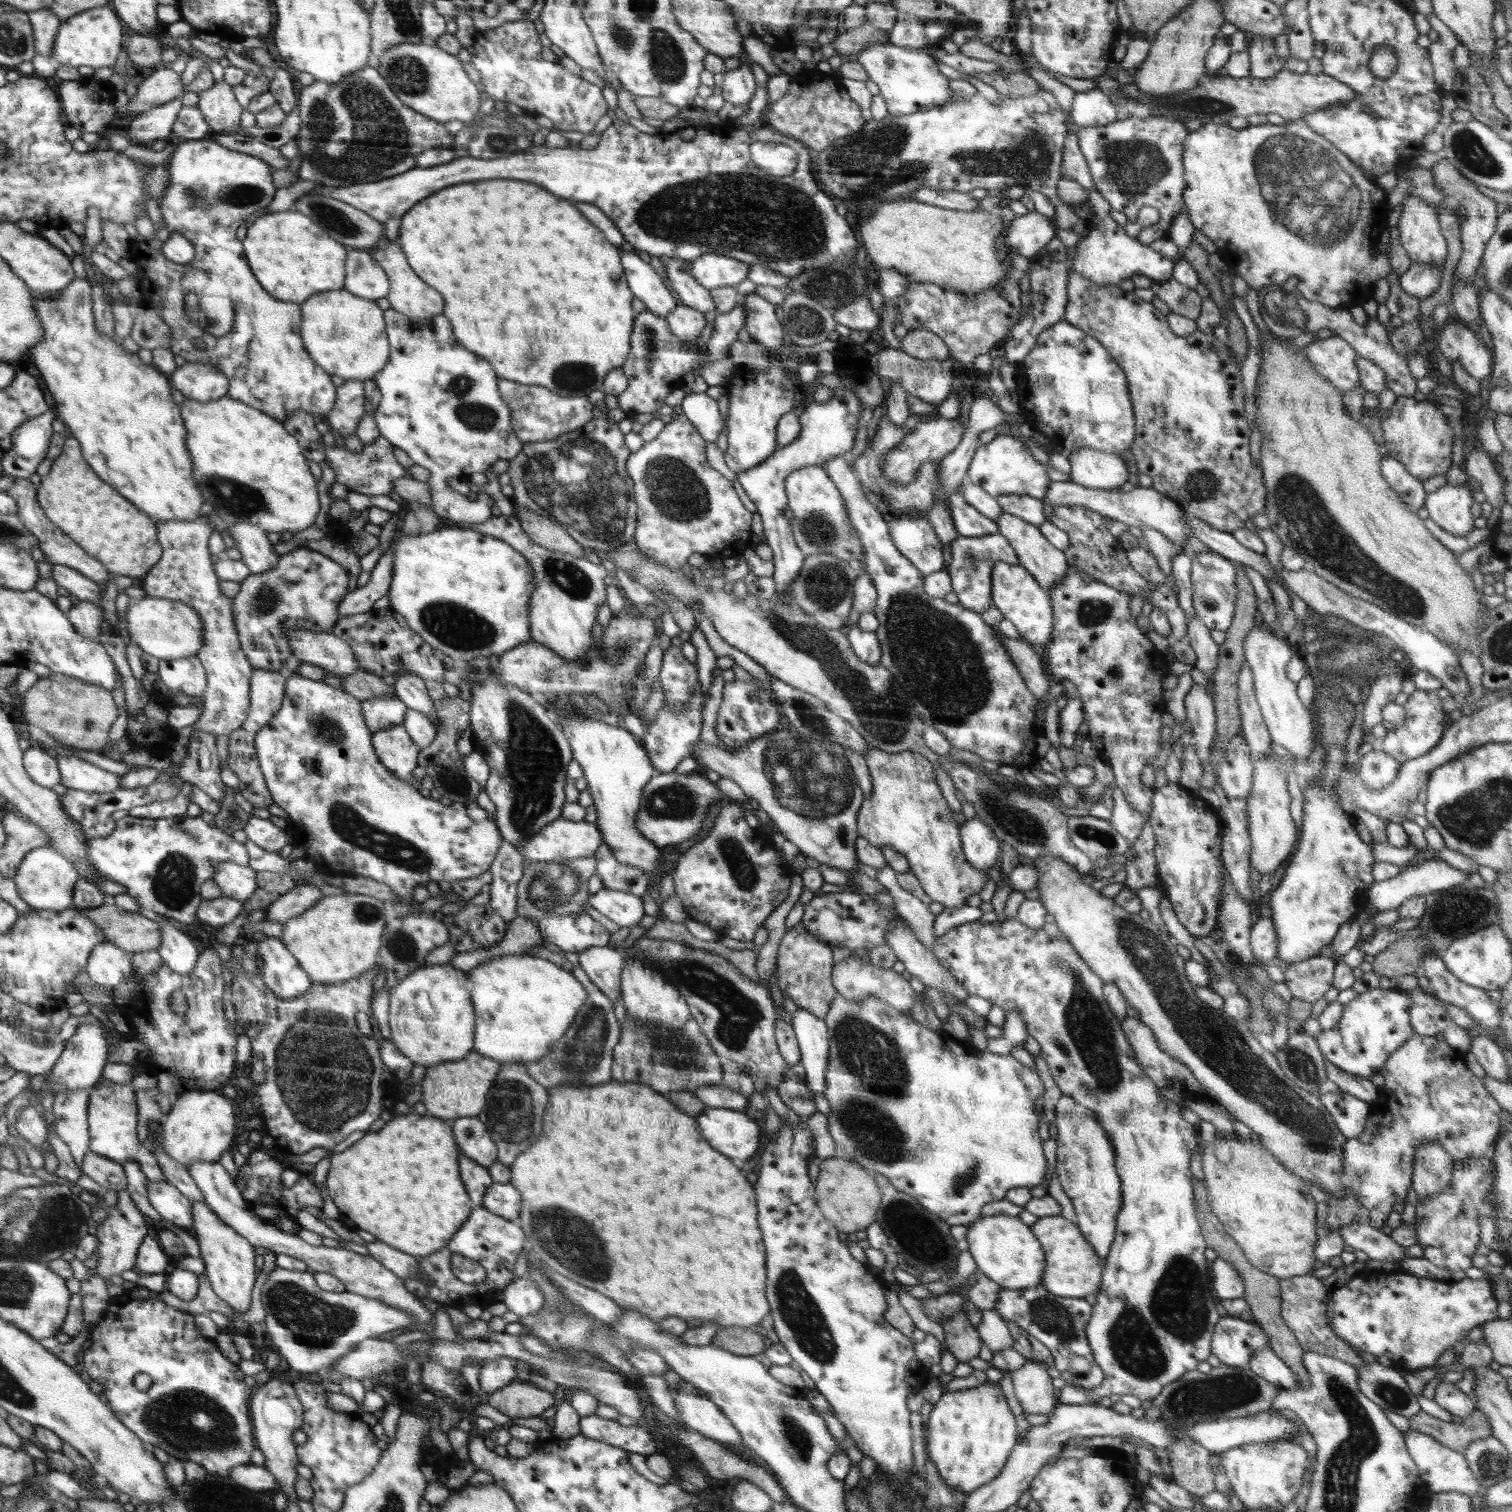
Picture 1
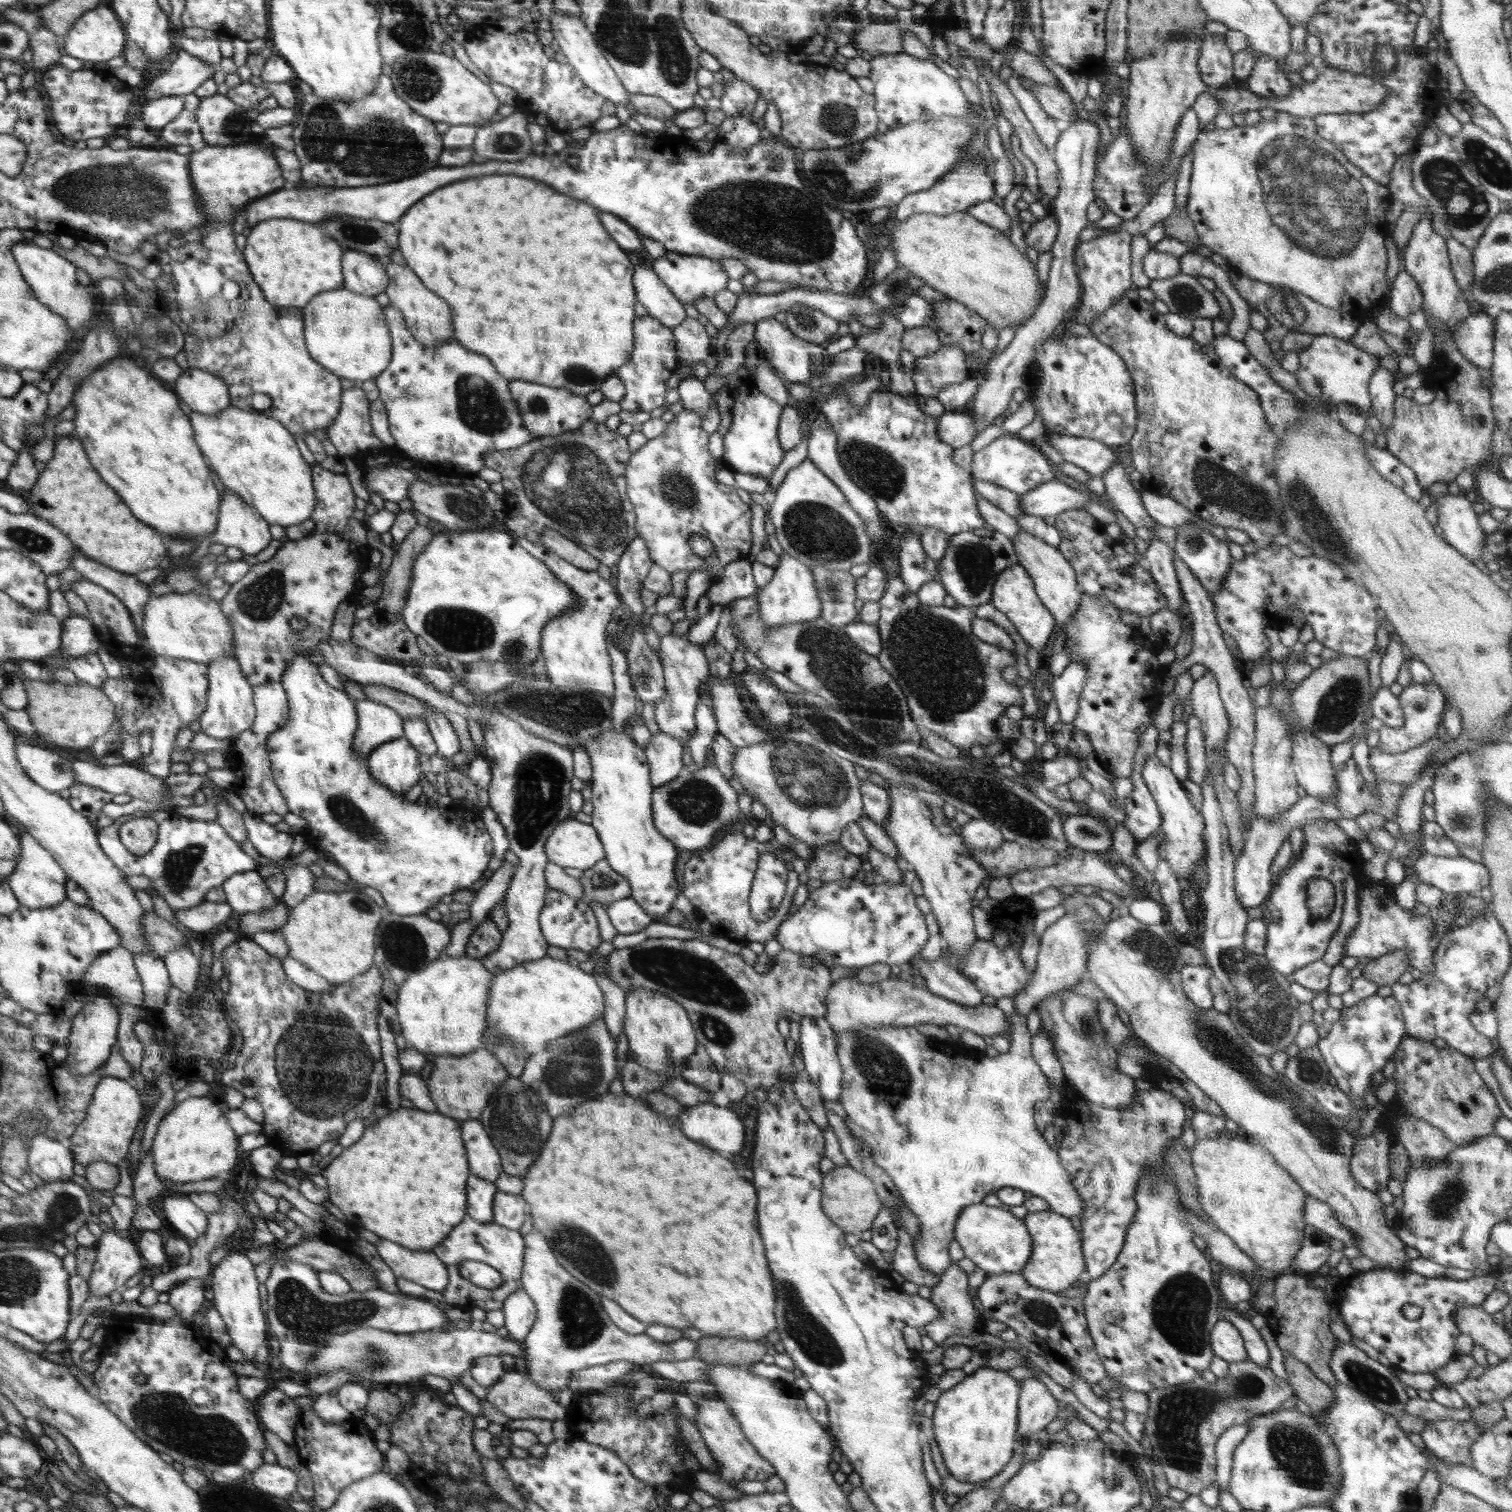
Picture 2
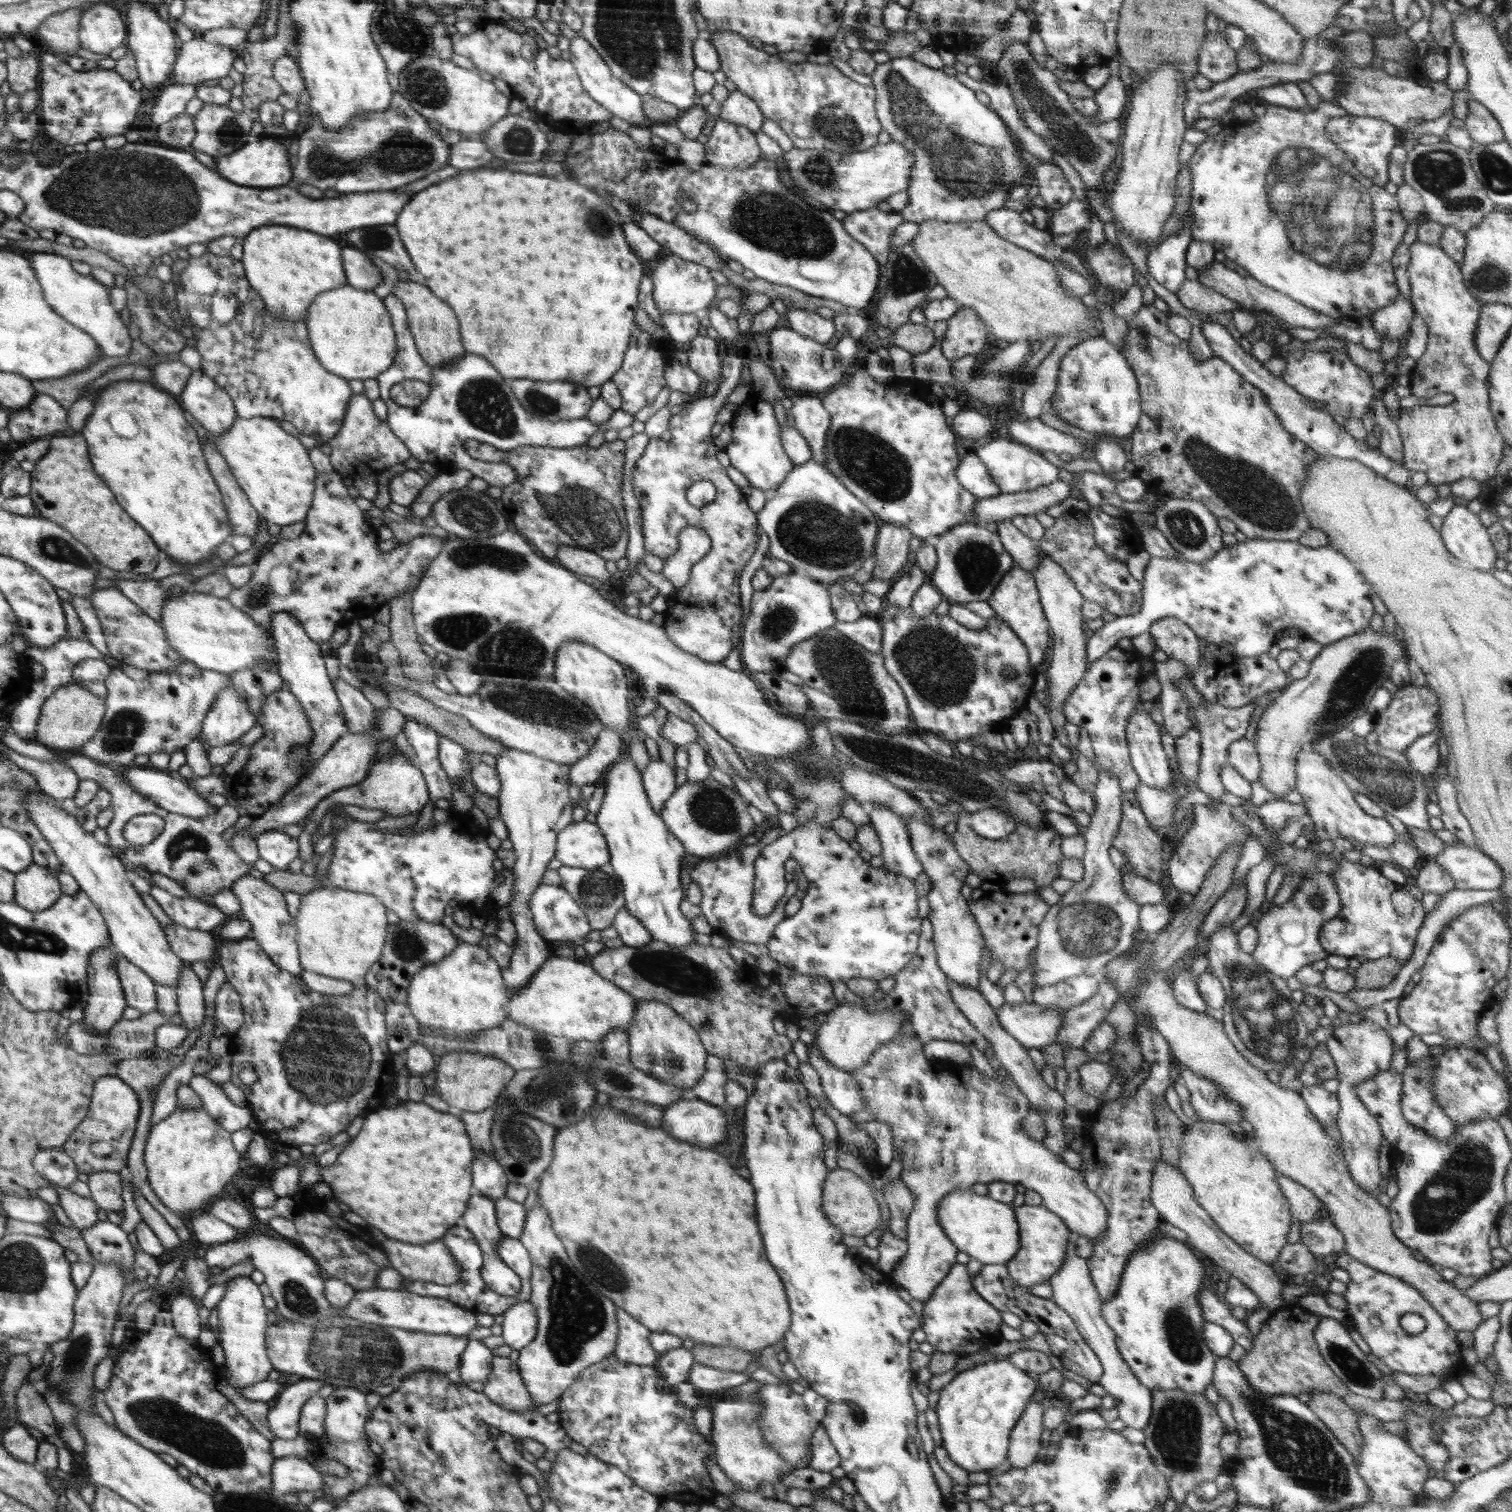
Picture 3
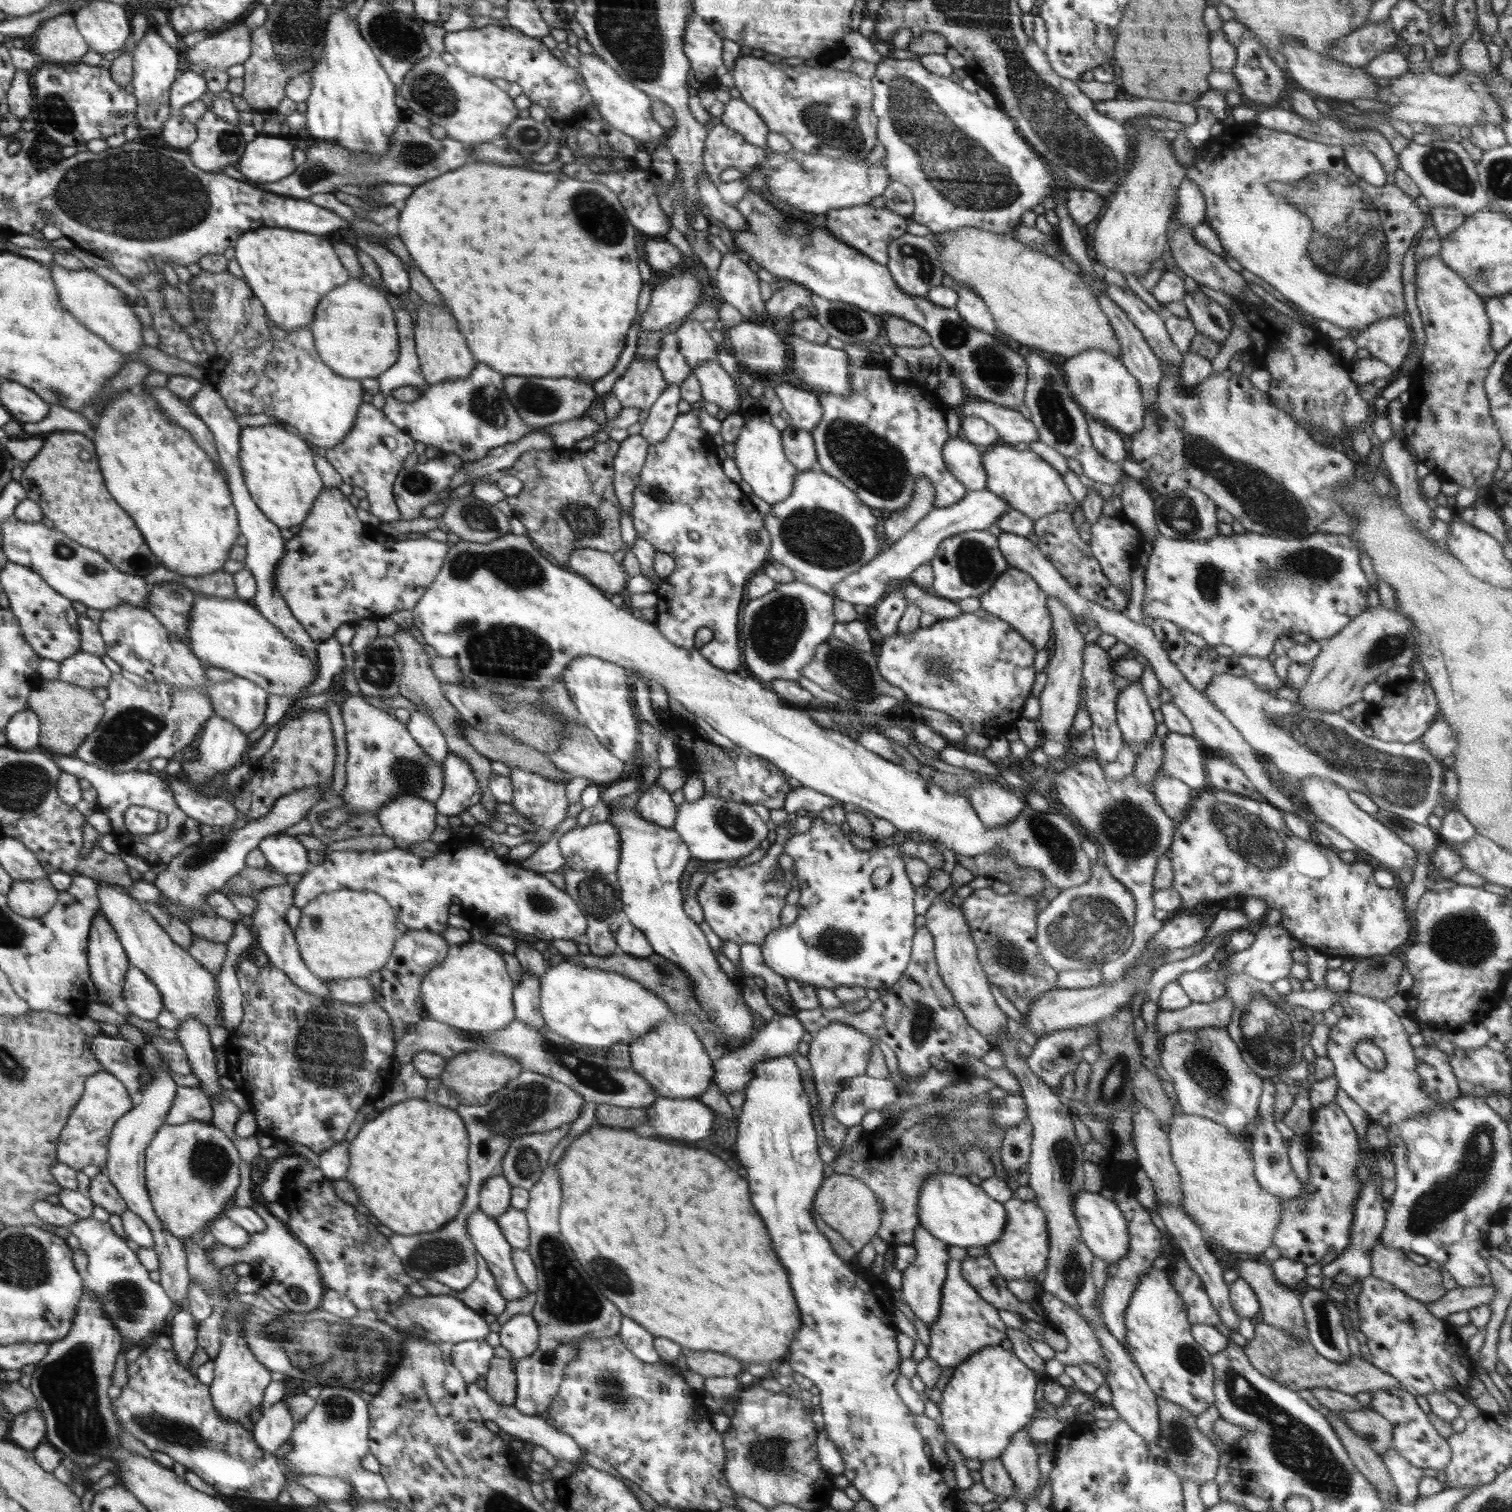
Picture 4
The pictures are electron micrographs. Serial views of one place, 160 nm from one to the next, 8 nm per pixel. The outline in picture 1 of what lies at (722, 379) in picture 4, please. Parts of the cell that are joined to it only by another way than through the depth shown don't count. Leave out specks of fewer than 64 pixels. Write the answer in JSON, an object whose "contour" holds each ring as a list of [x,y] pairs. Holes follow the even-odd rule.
{"contour":[[[682,303],[675,306],[675,310],[665,318],[670,324],[670,328],[680,340],[690,342],[700,336],[704,330],[704,314],[699,309],[692,308],[691,305]]]}

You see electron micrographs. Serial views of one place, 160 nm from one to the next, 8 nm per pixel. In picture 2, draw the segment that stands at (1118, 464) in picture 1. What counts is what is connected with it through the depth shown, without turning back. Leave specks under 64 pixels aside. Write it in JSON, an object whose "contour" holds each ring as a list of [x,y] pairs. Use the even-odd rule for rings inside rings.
{"contour":[[[1050,433],[1042,437],[1047,436],[1047,441],[1052,445],[1052,448],[1056,448],[1062,458],[1065,461],[1071,462],[1076,466],[1085,470],[1090,476],[1101,477],[1104,476],[1104,473],[1114,464],[1118,463],[1118,459],[1114,455],[1114,452],[1110,449],[1107,444],[1101,443],[1099,440],[1092,440],[1086,437],[1081,436],[1070,436],[1062,433]]]}

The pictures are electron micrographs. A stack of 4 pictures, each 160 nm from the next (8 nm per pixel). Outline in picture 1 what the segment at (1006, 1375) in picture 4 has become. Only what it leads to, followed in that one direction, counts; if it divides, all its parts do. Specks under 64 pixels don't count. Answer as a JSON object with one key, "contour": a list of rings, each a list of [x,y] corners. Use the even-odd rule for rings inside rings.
{"contour":[[[989,1380],[974,1388],[944,1392],[933,1404],[928,1418],[929,1459],[946,1486],[967,1495],[996,1479],[1020,1433],[1002,1389]]]}

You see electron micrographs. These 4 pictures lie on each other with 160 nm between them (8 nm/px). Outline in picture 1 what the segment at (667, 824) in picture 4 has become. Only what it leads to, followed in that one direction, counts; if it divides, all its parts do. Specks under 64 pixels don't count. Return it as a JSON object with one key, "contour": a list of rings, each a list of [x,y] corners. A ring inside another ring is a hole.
{"contour":[[[699,682],[685,708],[665,708],[664,706],[658,711],[655,721],[652,721],[643,740],[640,740],[655,766],[655,774],[674,772],[674,768],[684,758],[692,755],[693,748],[698,742],[698,734],[702,732],[702,712],[700,712],[702,703],[704,700],[701,694],[701,682]]]}

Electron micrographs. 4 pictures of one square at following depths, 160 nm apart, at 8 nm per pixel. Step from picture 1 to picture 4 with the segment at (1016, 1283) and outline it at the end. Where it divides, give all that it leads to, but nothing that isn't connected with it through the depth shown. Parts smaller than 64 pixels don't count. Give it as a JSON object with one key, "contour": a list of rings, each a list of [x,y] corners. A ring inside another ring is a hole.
{"contour":[[[949,1172],[932,1173],[919,1190],[917,1204],[919,1224],[948,1246],[990,1246],[1000,1240],[1007,1212],[1003,1203],[988,1196],[981,1185],[974,1185],[966,1177]]]}

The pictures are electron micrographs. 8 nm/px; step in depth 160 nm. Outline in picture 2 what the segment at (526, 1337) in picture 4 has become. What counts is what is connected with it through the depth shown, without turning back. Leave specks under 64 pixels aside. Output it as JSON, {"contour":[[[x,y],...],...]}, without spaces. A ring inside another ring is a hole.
{"contour":[[[521,1288],[508,1296],[506,1302],[503,1303],[502,1310],[505,1316],[504,1326],[508,1330],[508,1337],[523,1342],[538,1318],[535,1301],[531,1299],[529,1293],[524,1292]]]}

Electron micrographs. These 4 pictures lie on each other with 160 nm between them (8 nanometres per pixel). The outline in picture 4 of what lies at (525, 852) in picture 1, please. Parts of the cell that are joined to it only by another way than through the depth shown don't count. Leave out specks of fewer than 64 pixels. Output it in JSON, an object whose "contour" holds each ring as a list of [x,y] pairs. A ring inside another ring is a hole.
{"contour":[[[605,820],[562,834],[559,847],[572,870],[616,873],[622,855],[622,837],[619,829]]]}

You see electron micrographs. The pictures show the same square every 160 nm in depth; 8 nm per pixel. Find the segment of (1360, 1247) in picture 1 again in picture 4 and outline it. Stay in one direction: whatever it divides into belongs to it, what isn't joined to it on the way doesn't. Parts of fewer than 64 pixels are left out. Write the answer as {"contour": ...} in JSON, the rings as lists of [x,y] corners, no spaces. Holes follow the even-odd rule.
{"contour":[[[1265,1077],[1262,1081],[1262,1094],[1257,1111],[1261,1116],[1261,1120],[1255,1131],[1252,1132],[1252,1150],[1250,1150],[1254,1161],[1254,1178],[1266,1192],[1271,1192],[1282,1199],[1293,1199],[1300,1194],[1302,1185],[1298,1181],[1292,1165],[1290,1165],[1287,1151],[1288,1142],[1274,1125],[1275,1095],[1275,1083],[1269,1077]]]}

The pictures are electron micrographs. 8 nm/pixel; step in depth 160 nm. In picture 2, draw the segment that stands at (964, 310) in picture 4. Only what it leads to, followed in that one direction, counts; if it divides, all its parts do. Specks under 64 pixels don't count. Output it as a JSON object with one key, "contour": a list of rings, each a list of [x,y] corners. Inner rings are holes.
{"contour":[[[943,344],[934,354],[917,358],[911,374],[916,394],[936,397],[942,388],[964,382],[972,374],[965,362],[964,349],[951,344]]]}

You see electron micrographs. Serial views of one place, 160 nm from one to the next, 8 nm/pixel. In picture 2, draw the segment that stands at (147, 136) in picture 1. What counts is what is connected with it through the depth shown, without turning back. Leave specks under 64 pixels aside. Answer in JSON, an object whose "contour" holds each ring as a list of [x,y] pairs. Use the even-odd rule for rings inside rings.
{"contour":[[[176,95],[161,96],[149,100],[142,109],[142,120],[148,129],[164,128],[183,111],[184,97]]]}

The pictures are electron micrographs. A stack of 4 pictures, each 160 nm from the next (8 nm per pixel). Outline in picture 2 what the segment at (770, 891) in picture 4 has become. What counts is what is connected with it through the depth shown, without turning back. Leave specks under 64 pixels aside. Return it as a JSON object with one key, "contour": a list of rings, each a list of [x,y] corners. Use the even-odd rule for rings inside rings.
{"contour":[[[743,832],[728,833],[711,849],[695,852],[685,865],[684,892],[681,892],[695,906],[695,912],[701,920],[712,925],[713,933],[724,938],[748,945],[750,942],[766,943],[775,938],[778,927],[790,910],[792,897],[800,886],[800,876],[789,867],[781,905],[768,920],[756,920],[750,907],[751,887],[754,884],[760,855],[777,852],[773,841],[759,842],[749,839]]]}

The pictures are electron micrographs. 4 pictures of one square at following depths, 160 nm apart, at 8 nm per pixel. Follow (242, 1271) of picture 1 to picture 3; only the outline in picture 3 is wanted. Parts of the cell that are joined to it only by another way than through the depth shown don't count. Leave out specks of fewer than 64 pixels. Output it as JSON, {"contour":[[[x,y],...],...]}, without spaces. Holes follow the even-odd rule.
{"contour":[[[250,1276],[234,1277],[228,1280],[226,1293],[218,1305],[218,1330],[225,1364],[220,1369],[220,1376],[238,1390],[268,1378],[272,1370],[271,1359],[267,1352],[266,1308],[262,1304],[262,1294],[258,1284]]]}

